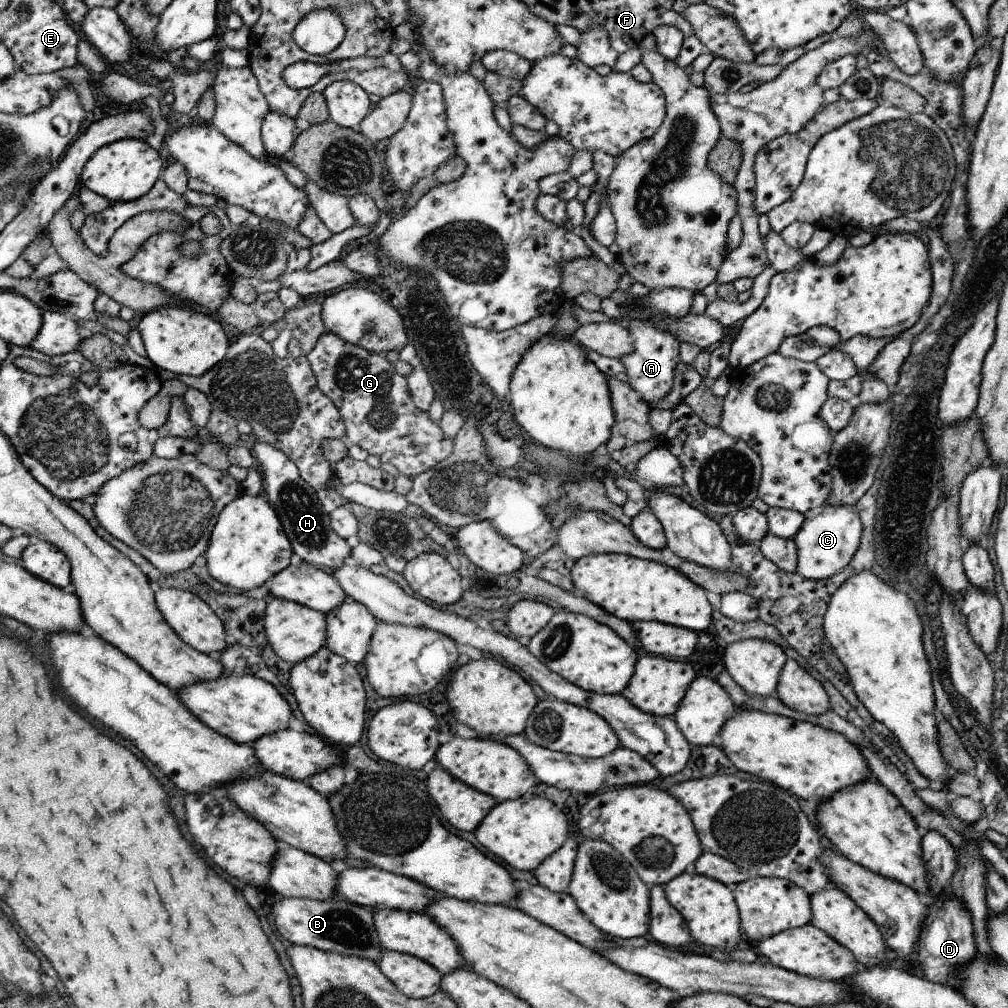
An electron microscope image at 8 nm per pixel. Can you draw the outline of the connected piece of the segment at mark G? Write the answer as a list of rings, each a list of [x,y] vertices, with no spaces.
[[[324,332],[317,340],[312,352],[307,354],[316,375],[317,385],[340,408],[345,421],[345,440],[348,444],[364,447],[369,454],[376,455],[381,462],[389,462],[406,476],[418,476],[421,472],[434,468],[452,454],[455,438],[445,436],[438,421],[430,419],[428,411],[419,409],[407,388],[407,378],[396,373],[385,355],[377,355],[366,349],[347,343],[333,332]]]

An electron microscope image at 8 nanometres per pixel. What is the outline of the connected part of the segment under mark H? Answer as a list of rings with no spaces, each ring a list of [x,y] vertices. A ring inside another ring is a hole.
[[[258,441],[250,448],[256,452],[267,499],[276,508],[284,524],[285,533],[293,545],[293,552],[298,554],[304,563],[313,564],[329,572],[342,568],[344,558],[351,556],[353,548],[333,529],[329,506],[317,499],[314,487],[301,477],[297,463],[292,462],[271,444]]]

